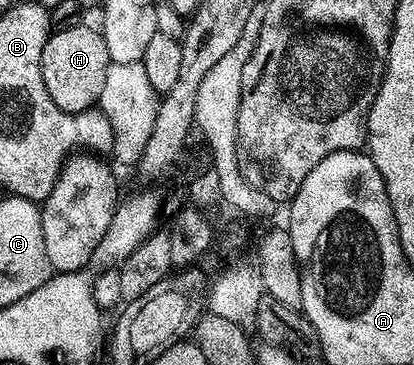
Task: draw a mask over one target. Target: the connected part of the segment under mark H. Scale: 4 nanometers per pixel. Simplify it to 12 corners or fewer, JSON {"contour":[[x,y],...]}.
{"contour":[[99,30],[52,31],[46,93],[67,115],[97,106],[112,64]]}

